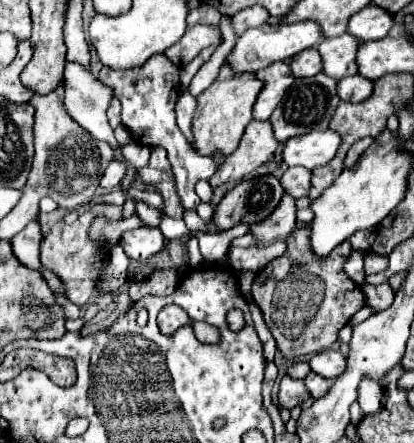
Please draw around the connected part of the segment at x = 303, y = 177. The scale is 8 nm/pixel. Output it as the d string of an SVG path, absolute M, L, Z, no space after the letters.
M289 167L283 177L281 177L281 185L285 189L285 193L289 193L291 197L305 197L309 187L311 187L311 171L303 169L303 167Z

